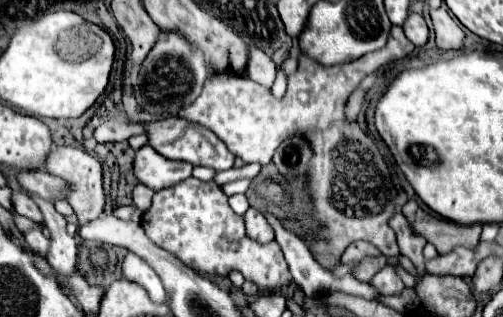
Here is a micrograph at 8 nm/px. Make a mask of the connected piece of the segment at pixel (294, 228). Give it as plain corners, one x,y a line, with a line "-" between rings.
393,26
387,44
381,50
369,52
347,64
325,68
301,54
299,68
289,76
287,92
279,100
271,98
271,90
257,86
249,78
237,74
215,74
205,82
201,96
191,106
179,110
177,116
213,130
235,156
241,156
243,162
259,162
263,166
269,164
275,148
283,140
301,134
309,146
313,146
307,188
313,206
311,220
319,230
309,234
303,224
293,218
281,220
283,228
301,236
323,268
331,268
345,248
357,240
365,240
377,246
386,257
396,258
400,252
389,218
395,214
393,200
397,198
397,190
375,140
361,132
357,122
345,120
345,104
367,74
409,56
413,48
415,46
407,40
403,28

